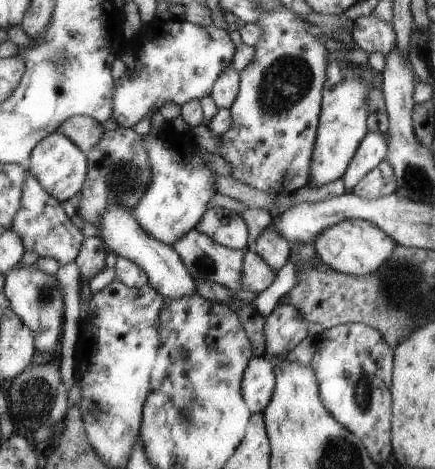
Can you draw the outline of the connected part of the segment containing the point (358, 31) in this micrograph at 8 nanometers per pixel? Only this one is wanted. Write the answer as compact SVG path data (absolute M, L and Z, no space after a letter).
M365 16L354 22L351 36L357 48L366 53L380 53L387 57L396 48L396 30L380 17Z

